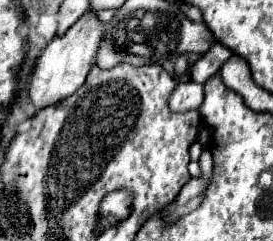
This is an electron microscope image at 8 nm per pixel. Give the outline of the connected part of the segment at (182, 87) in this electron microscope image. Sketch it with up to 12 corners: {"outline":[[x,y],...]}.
{"outline":[[178,82],[170,96],[172,112],[198,110],[202,84]]}

